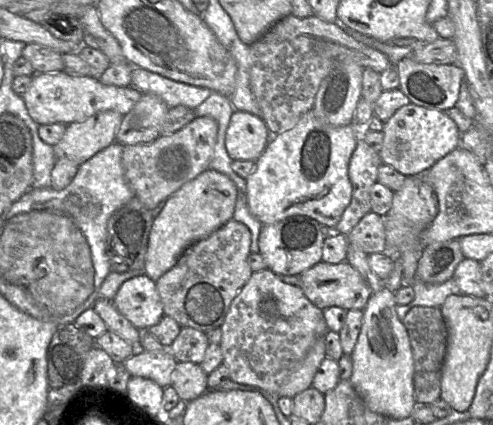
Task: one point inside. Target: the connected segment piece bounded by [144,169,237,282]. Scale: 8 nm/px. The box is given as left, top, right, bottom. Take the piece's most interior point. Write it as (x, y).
(201, 206)

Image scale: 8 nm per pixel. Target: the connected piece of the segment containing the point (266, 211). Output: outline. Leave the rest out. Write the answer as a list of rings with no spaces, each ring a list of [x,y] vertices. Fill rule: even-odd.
[[[312,110],[292,129],[273,135],[255,162],[253,172],[245,179],[250,213],[263,225],[302,215],[336,228],[351,201],[348,166],[359,137],[360,128],[354,122],[335,127],[317,117]]]

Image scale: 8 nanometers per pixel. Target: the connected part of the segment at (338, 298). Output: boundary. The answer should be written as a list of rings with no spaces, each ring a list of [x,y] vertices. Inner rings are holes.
[[[319,262],[299,275],[299,287],[315,306],[324,310],[335,306],[345,310],[364,310],[372,294],[361,274],[348,262]]]

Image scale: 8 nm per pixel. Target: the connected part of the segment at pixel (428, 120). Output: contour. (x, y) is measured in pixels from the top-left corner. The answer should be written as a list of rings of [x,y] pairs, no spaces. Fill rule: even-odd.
[[[412,103],[397,110],[384,123],[382,131],[384,141],[379,151],[382,164],[391,166],[406,177],[425,173],[437,161],[461,146],[461,134],[446,113]]]

